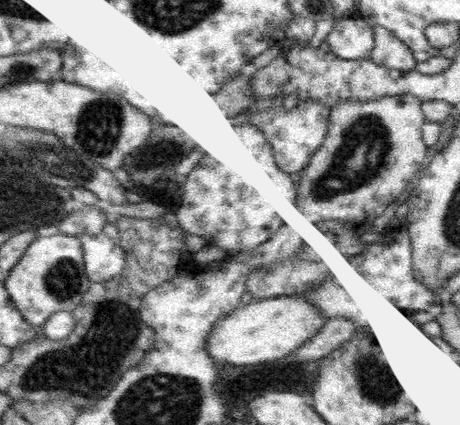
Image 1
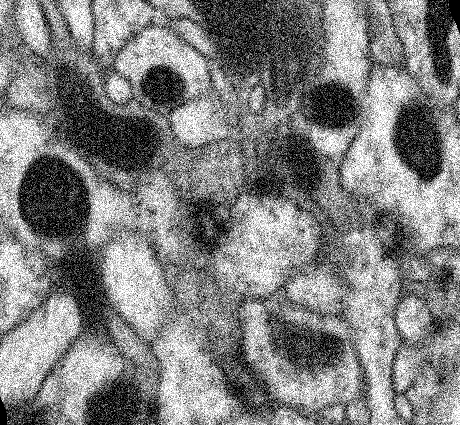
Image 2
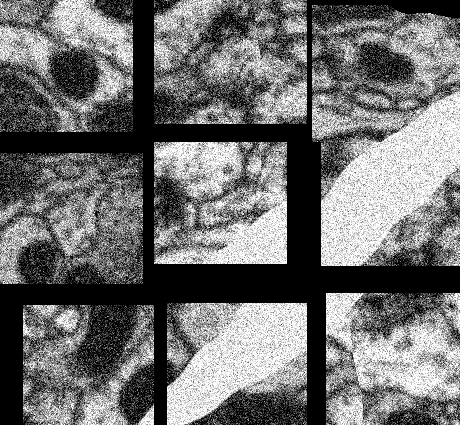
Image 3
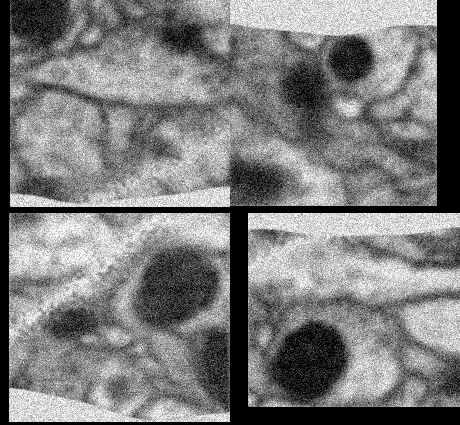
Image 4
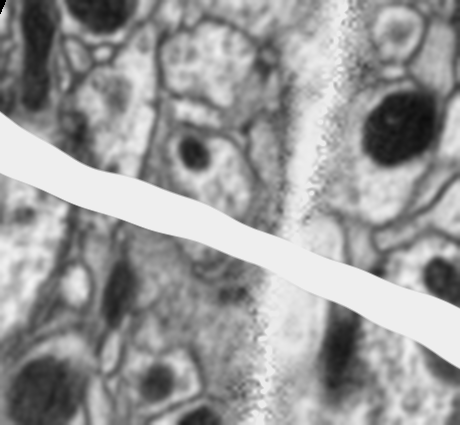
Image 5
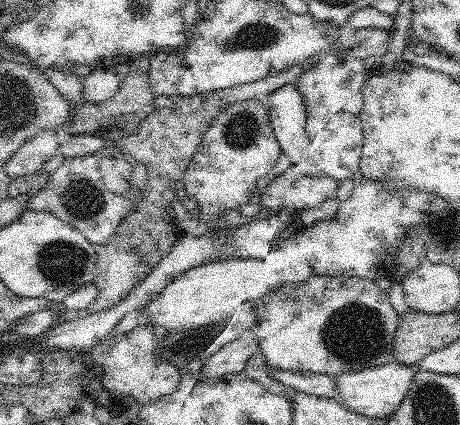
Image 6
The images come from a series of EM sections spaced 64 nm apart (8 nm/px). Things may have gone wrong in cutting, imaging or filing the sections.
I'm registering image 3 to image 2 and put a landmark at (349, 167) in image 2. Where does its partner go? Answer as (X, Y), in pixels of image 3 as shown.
(162, 64)

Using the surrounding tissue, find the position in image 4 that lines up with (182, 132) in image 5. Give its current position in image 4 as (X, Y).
(144, 134)

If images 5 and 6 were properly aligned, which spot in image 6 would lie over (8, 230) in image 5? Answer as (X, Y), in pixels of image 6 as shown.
(116, 0)

